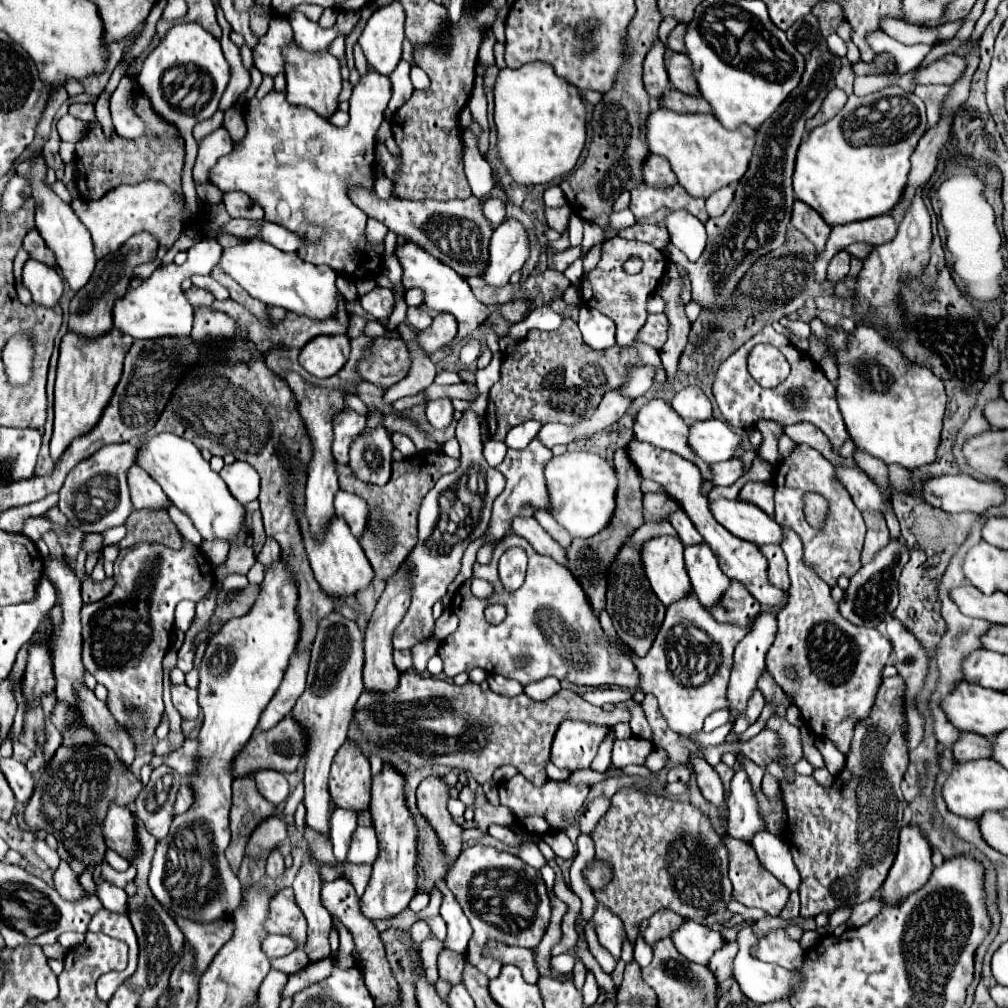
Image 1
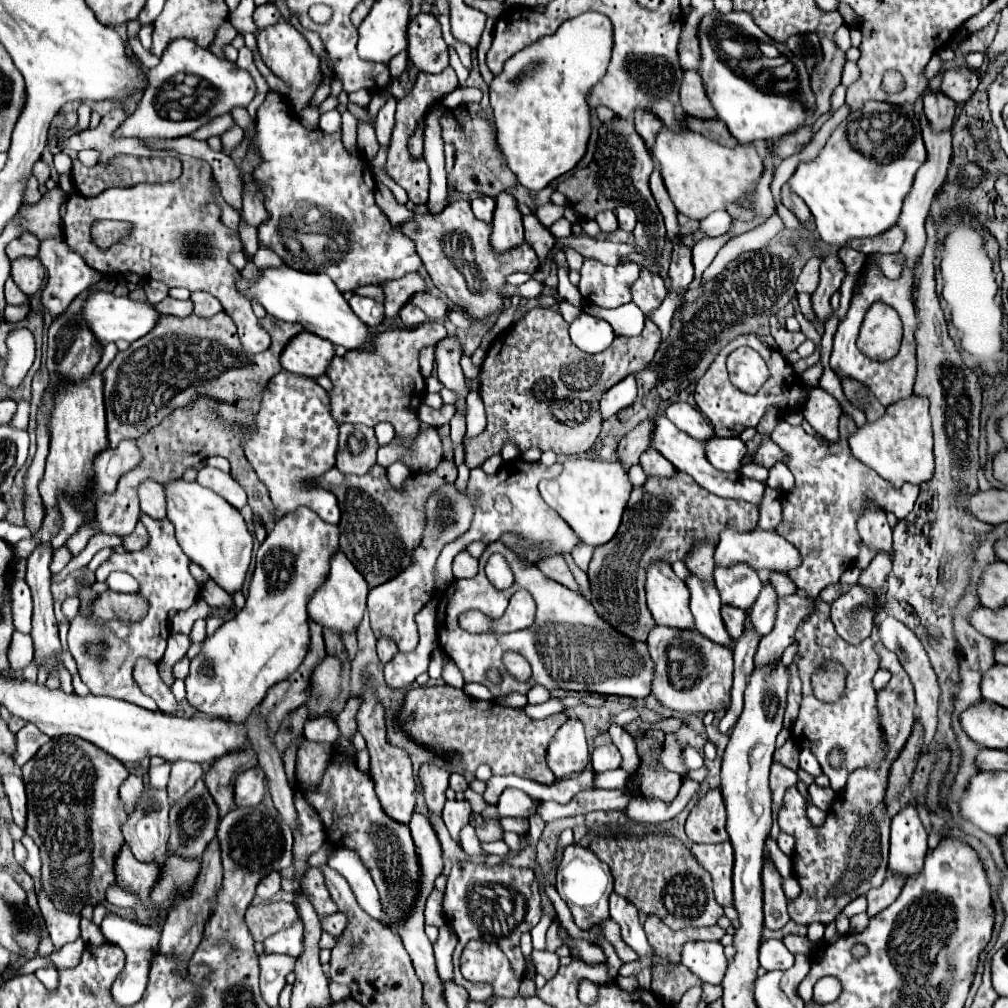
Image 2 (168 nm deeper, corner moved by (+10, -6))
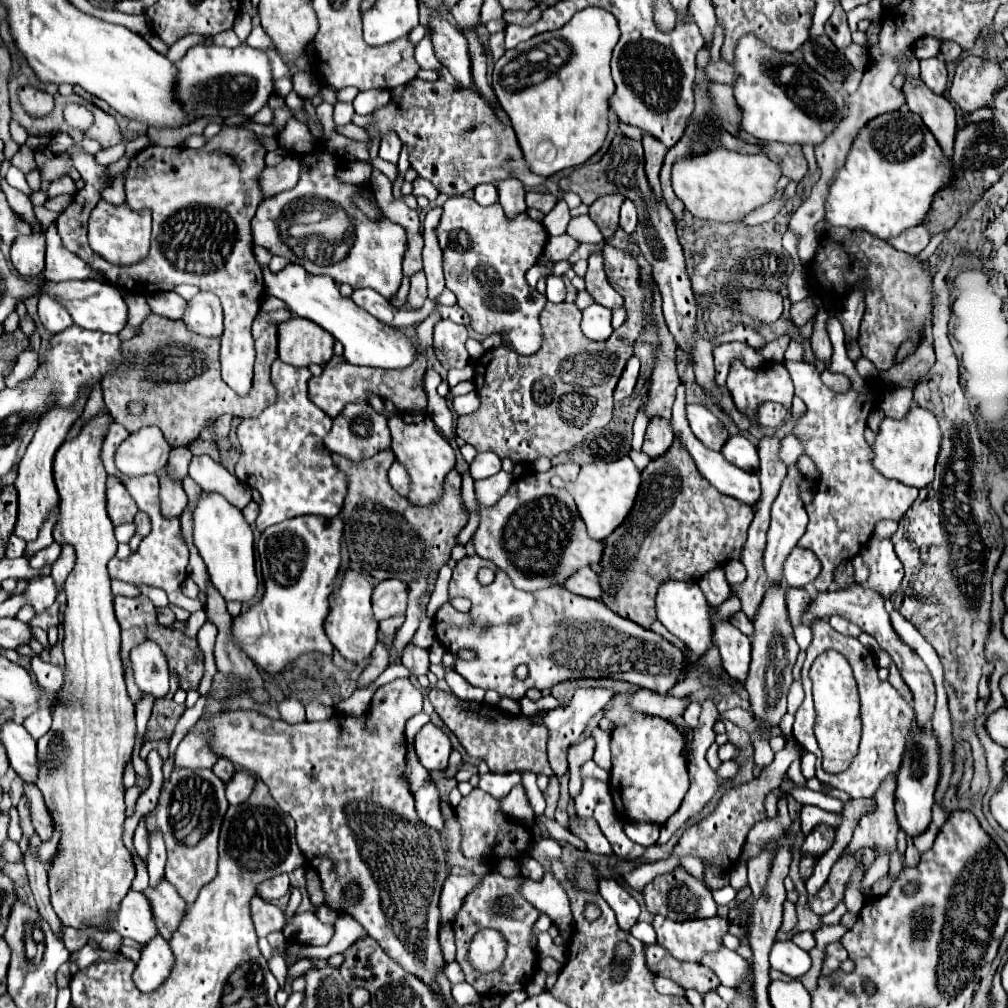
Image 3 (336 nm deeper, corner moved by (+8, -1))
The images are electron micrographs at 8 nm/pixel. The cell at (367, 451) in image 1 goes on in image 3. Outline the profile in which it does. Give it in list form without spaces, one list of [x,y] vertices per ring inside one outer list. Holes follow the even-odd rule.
[[[348,404],[344,412],[338,418],[334,418],[334,426],[330,434],[324,438],[324,444],[334,454],[340,454],[352,462],[364,462],[390,446],[390,430],[386,422],[388,418],[374,412],[370,404]]]

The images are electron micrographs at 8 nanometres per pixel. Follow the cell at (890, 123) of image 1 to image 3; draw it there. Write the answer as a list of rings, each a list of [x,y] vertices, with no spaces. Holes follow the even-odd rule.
[[[900,110],[882,114],[854,136],[842,170],[836,170],[830,180],[824,204],[826,230],[844,226],[870,232],[880,240],[898,236],[924,220],[934,194],[948,180],[952,180],[952,168],[946,166],[944,154],[922,118]]]

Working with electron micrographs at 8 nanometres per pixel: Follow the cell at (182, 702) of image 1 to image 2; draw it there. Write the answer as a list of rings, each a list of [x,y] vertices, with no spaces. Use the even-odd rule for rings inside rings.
[[[140,657],[134,665],[134,679],[140,685],[142,693],[146,693],[148,697],[152,697],[158,703],[158,709],[164,713],[174,713],[176,711],[176,699],[170,691],[170,687],[162,681],[158,667],[154,663],[150,663],[150,659]]]

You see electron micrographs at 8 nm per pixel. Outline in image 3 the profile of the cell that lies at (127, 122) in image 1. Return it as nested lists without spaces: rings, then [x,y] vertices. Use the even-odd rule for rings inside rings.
[[[222,126],[220,134],[198,150],[184,146],[150,146],[130,156],[128,166],[122,172],[128,208],[152,212],[150,252],[130,266],[106,262],[90,248],[86,238],[90,212],[102,200],[102,190],[114,184],[116,174],[108,178],[108,168],[80,150],[78,144],[72,144],[68,152],[72,154],[74,168],[80,172],[84,186],[74,194],[72,204],[56,220],[64,248],[104,274],[108,282],[120,284],[130,292],[168,292],[178,284],[192,284],[200,290],[214,292],[224,308],[220,348],[222,378],[232,390],[246,394],[252,386],[256,360],[250,326],[260,310],[264,294],[262,270],[254,258],[250,236],[250,220],[262,200],[258,176],[266,166],[266,150],[256,142],[256,134],[238,126]]]

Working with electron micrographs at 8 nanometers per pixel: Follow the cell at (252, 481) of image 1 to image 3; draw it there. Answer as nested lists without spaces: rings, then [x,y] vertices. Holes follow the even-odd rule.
[[[194,456],[190,462],[190,476],[204,492],[222,494],[236,508],[244,508],[252,500],[250,486],[240,482],[210,456]]]

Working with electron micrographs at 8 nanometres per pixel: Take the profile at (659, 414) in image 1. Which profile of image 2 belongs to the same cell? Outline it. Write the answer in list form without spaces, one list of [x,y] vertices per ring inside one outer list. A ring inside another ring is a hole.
[[[664,415],[656,417],[654,421],[656,421],[656,429],[654,429],[654,435],[652,435],[652,447],[658,449],[670,463],[674,463],[676,469],[688,473],[700,487],[704,487],[704,489],[710,491],[712,495],[718,495],[718,497],[724,497],[724,499],[742,499],[742,501],[748,501],[748,503],[754,503],[754,505],[758,505],[758,503],[762,501],[766,483],[748,479],[748,477],[738,475],[738,473],[718,471],[718,469],[712,467],[710,461],[706,459],[706,447],[704,447],[702,441],[696,441],[696,439],[692,439],[690,435],[686,435],[684,431],[680,431],[680,429],[678,429],[670,419],[666,419]]]

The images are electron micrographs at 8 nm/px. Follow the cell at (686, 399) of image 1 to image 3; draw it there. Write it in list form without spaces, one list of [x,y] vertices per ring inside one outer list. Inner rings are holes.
[[[688,404],[686,406],[686,418],[690,422],[690,428],[694,436],[708,448],[720,450],[724,442],[728,440],[728,432],[722,426],[722,422],[704,406],[700,404]]]

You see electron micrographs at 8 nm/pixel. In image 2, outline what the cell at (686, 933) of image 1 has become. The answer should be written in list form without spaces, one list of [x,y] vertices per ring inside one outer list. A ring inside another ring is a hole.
[[[720,941],[714,943],[686,943],[682,949],[682,963],[698,975],[704,983],[720,985],[728,967],[728,959]]]

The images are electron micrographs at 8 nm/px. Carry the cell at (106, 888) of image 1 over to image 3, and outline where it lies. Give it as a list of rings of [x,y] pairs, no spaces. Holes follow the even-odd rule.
[[[156,934],[152,942],[140,946],[140,960],[132,974],[132,980],[140,992],[156,990],[170,974],[174,964],[172,950],[162,934]]]

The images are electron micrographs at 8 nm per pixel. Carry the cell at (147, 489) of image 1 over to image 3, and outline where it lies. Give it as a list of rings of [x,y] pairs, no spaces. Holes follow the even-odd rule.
[[[168,468],[160,472],[160,512],[164,518],[180,516],[186,508],[186,492],[182,490],[182,482],[168,474]]]

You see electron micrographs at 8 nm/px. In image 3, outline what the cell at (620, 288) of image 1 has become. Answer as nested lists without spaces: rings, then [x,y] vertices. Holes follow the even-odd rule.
[[[594,252],[588,258],[588,272],[584,276],[586,290],[596,302],[624,302],[624,298],[612,288],[604,272],[604,254]]]

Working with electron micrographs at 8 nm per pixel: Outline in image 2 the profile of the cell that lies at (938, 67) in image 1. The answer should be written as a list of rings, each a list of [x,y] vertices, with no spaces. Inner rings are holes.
[[[956,67],[956,69],[948,69],[944,73],[940,91],[946,93],[956,103],[966,103],[972,97],[972,93],[976,91],[978,83],[980,83],[978,71],[972,71],[968,67]]]

